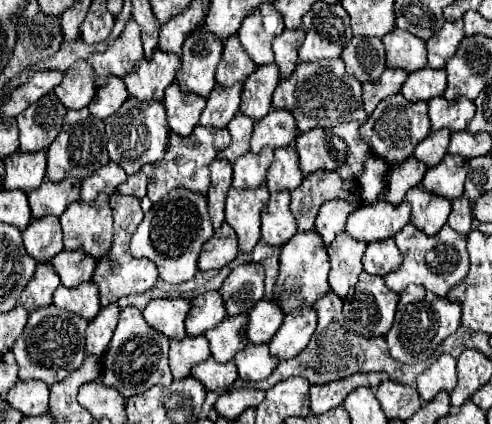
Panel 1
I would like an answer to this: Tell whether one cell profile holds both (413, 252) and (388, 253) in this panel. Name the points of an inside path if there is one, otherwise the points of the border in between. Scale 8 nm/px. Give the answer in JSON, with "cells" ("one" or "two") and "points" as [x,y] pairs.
{"cells":"two","points":[[384,277],[386,276],[386,274],[389,274],[390,272],[397,270],[400,267],[400,264],[402,264],[403,254],[397,247],[394,237]]}

